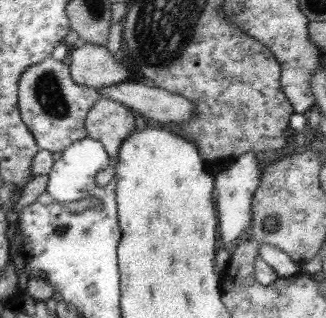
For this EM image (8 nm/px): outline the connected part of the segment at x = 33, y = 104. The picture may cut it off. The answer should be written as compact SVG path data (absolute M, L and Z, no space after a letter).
M53 57L27 68L18 82L18 107L39 149L63 153L73 142L85 137L84 122L89 109L101 97L99 91L77 84L71 78L70 66Z

